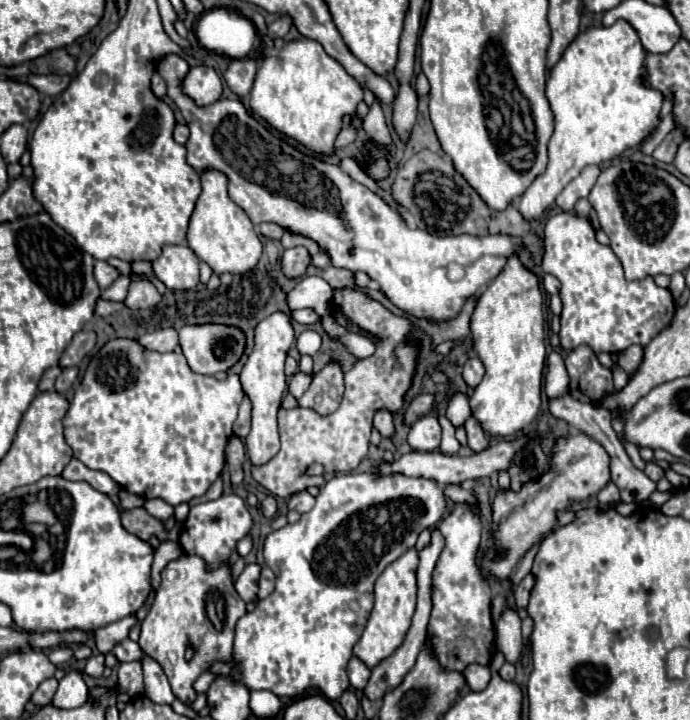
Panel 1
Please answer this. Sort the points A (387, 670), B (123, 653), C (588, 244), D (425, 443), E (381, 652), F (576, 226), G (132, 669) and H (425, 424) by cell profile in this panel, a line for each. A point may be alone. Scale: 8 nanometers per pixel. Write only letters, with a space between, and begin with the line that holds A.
A
B
C F
D H
E
G

